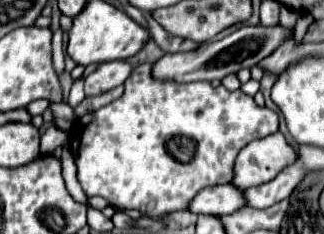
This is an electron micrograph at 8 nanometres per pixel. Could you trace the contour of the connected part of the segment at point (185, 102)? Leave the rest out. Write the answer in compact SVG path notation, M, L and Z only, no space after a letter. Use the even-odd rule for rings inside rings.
M153 64L137 66L125 80L125 92L111 104L77 118L69 132L69 148L77 164L77 180L87 196L101 196L119 208L135 208L151 218L187 210L187 200L201 188L229 184L235 156L251 140L275 134L279 118L273 110L261 108L241 90L229 92L223 86L213 88L209 82L175 82L159 80L151 74Z

